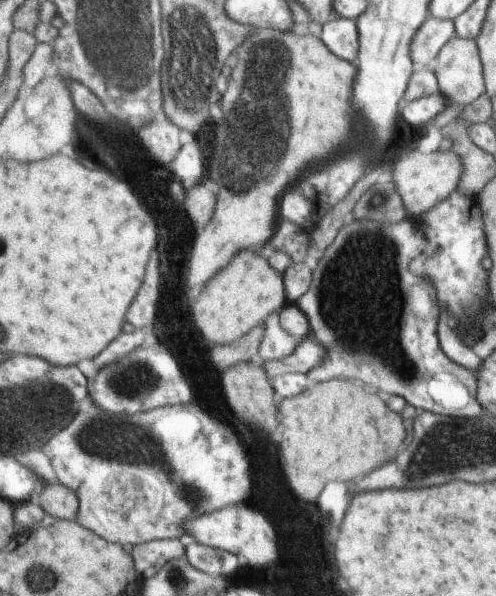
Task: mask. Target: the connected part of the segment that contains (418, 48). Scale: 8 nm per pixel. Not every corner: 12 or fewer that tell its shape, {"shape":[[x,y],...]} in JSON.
{"shape":[[428,16],[411,54],[424,65],[454,34],[452,20]]}

